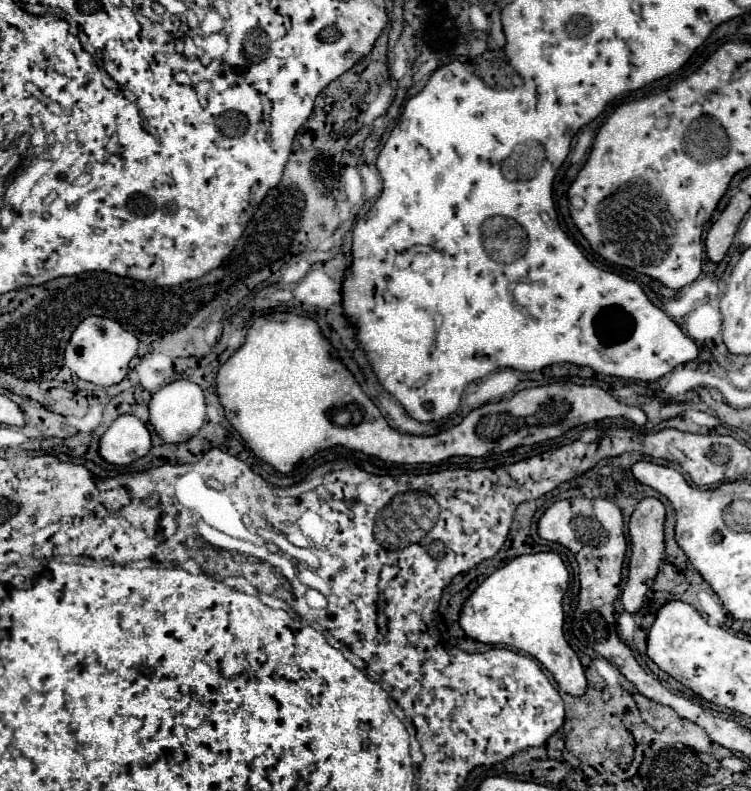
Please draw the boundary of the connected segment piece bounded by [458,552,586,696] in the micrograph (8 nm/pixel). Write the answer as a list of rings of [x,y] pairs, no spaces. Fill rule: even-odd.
[[[556,552],[516,556],[490,574],[464,602],[460,628],[482,644],[504,644],[540,660],[554,676],[558,688],[572,696],[586,692],[584,668],[564,638],[562,598],[568,590],[568,570]]]

